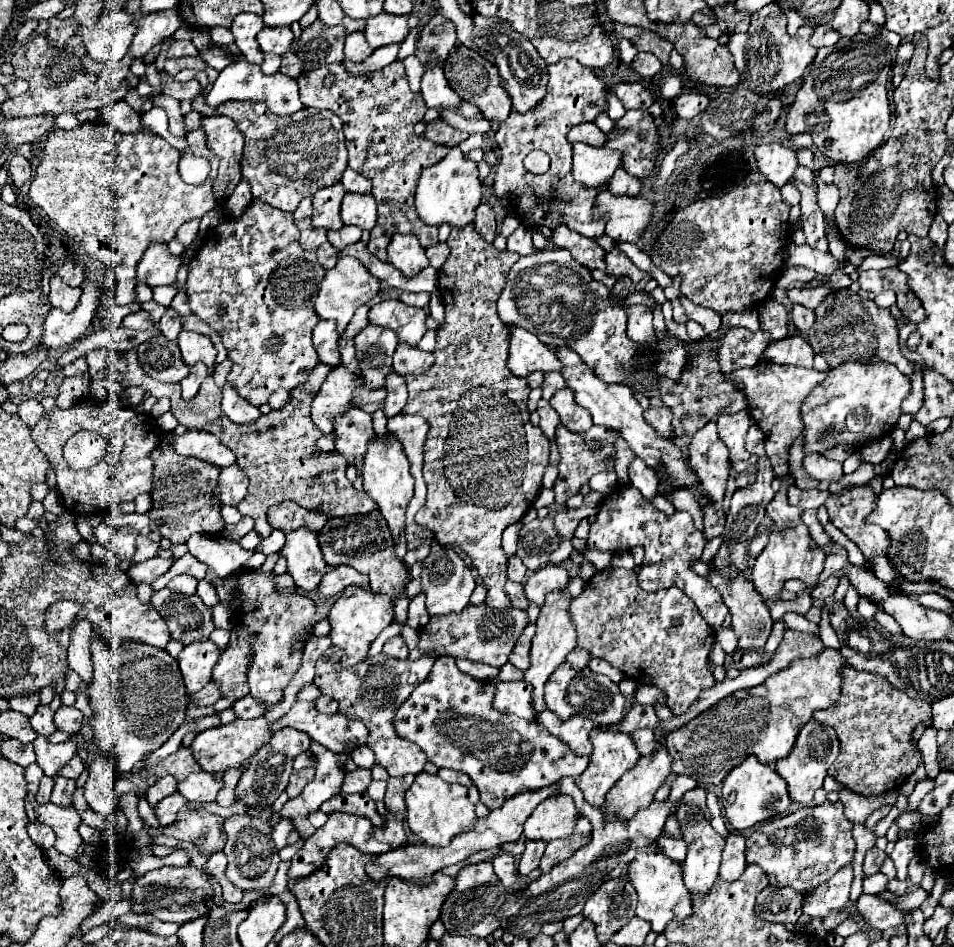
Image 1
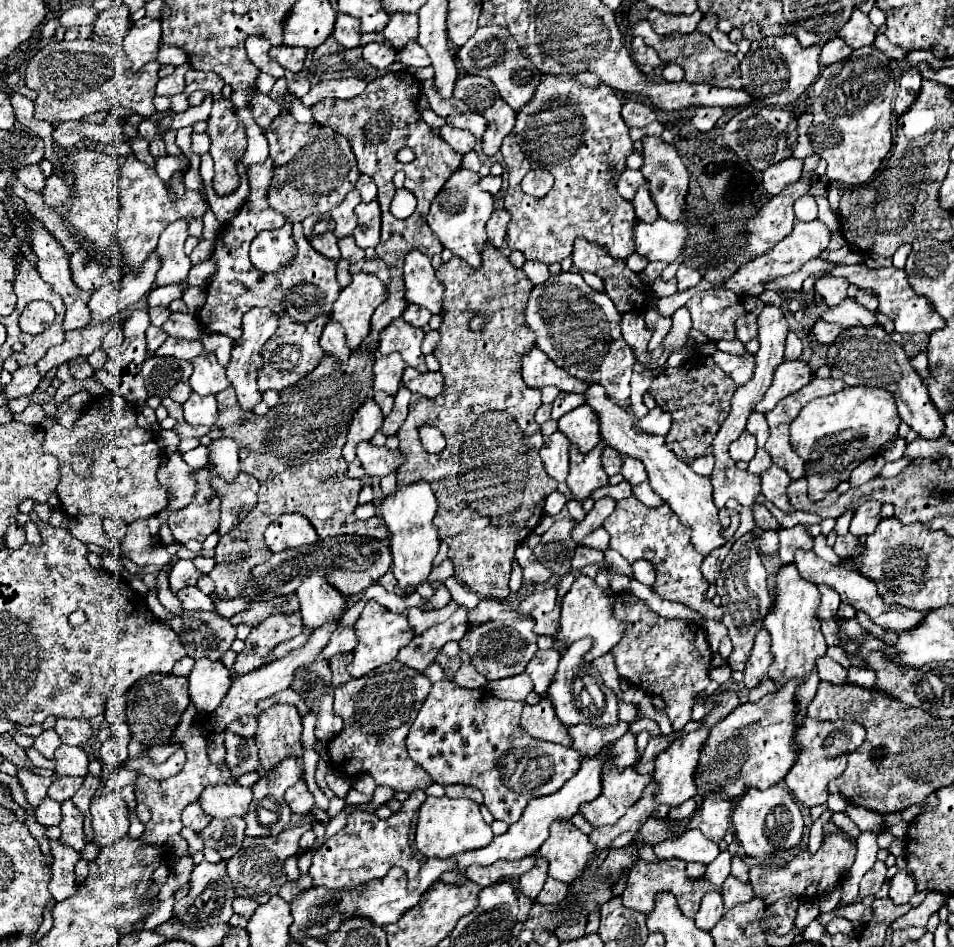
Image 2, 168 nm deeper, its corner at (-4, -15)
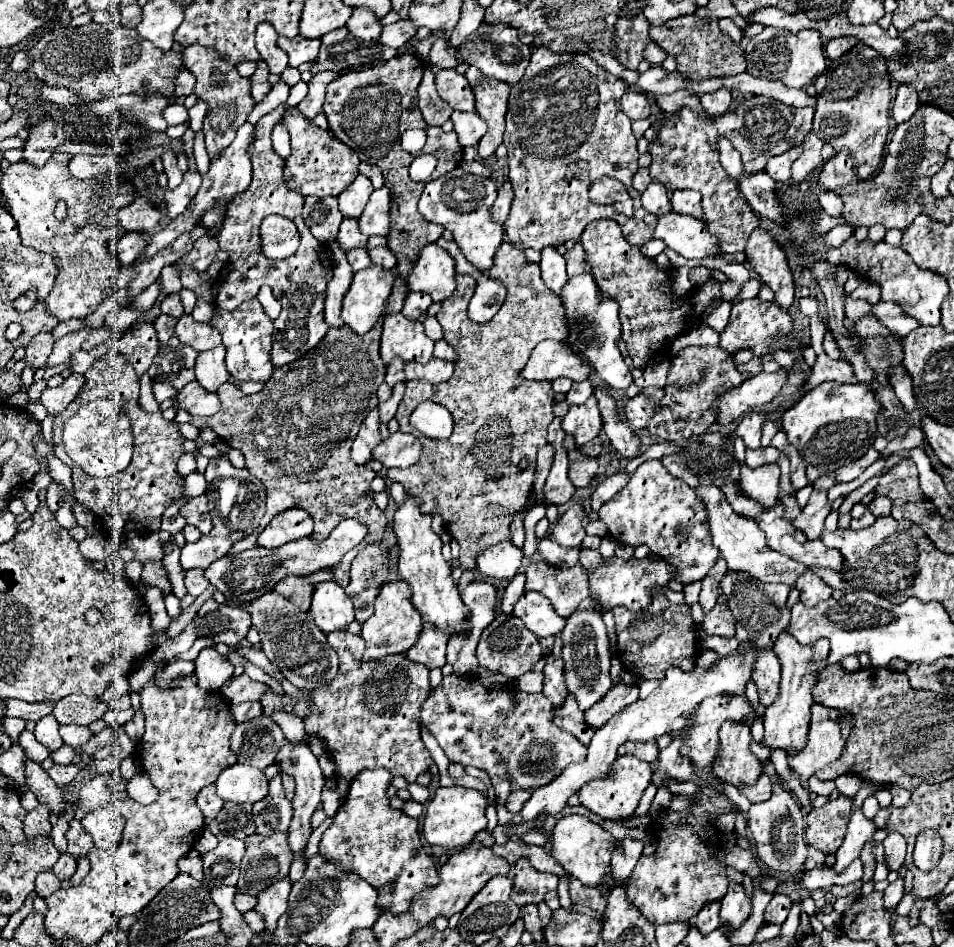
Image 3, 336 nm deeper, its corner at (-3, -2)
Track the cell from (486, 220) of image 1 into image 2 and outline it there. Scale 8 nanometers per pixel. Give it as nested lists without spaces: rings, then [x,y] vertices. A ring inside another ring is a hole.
[[[497,210],[491,214],[491,218],[487,222],[487,238],[489,238],[489,244],[493,244],[495,248],[501,248],[501,244],[505,240],[509,218],[511,216],[507,210]]]

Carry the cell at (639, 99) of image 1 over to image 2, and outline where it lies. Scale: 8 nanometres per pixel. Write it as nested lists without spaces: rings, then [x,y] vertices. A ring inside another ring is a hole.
[[[627,102],[627,104],[623,104],[621,116],[623,116],[627,126],[639,126],[639,128],[643,128],[643,126],[647,126],[647,124],[651,124],[655,120],[653,108],[645,106],[641,102]]]

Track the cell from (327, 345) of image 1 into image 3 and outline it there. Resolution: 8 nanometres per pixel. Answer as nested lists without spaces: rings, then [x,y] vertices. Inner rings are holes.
[[[334,241],[330,245],[332,251],[332,259],[334,259],[334,277],[328,283],[328,291],[326,291],[326,323],[330,327],[340,327],[342,319],[340,319],[340,311],[342,311],[342,299],[346,295],[346,291],[350,289],[354,271],[352,267],[346,263],[344,251],[340,251],[340,245]]]

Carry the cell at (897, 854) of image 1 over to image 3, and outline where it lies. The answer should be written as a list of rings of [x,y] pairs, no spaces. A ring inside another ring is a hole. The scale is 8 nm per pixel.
[[[898,877],[898,879],[892,881],[892,883],[886,887],[886,891],[884,891],[884,907],[890,909],[892,913],[896,913],[896,907],[898,907],[898,903],[900,903],[902,895],[904,895],[904,881]]]

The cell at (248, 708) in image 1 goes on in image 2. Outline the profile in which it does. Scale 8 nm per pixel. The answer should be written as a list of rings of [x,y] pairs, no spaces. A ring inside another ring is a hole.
[[[239,716],[237,720],[233,720],[229,724],[229,732],[233,734],[239,734],[239,736],[245,736],[245,738],[251,738],[253,732],[257,728],[257,718],[255,716]]]

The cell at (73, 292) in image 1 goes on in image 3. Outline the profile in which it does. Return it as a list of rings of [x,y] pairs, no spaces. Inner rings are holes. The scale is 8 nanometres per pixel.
[[[54,153],[44,167],[34,167],[28,161],[18,161],[12,163],[2,175],[2,195],[6,197],[8,213],[18,223],[22,245],[52,255],[58,267],[54,287],[44,303],[46,311],[60,321],[68,321],[72,317],[88,317],[106,295],[116,291],[116,271],[120,261],[116,265],[116,255],[110,249],[110,243],[122,235],[118,213],[136,199],[132,183],[120,177],[110,181],[80,181],[72,177],[68,171],[70,159],[70,153]],[[60,199],[68,203],[66,221],[58,221],[54,217],[54,209]],[[96,215],[108,217],[110,223],[116,223],[116,227],[92,223],[90,219]]]

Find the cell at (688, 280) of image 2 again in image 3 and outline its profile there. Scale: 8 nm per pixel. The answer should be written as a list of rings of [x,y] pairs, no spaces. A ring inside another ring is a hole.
[[[752,97],[740,103],[734,111],[724,115],[700,119],[690,109],[682,107],[678,113],[666,115],[658,134],[648,147],[652,155],[650,177],[674,193],[678,189],[694,189],[702,193],[702,207],[708,221],[708,231],[716,235],[730,255],[744,251],[744,245],[750,233],[758,227],[758,217],[738,191],[738,181],[732,179],[719,162],[717,137],[726,137],[732,141],[734,149],[742,155],[744,173],[760,173],[766,167],[770,157],[784,153],[784,115],[780,115],[784,103],[770,97]]]

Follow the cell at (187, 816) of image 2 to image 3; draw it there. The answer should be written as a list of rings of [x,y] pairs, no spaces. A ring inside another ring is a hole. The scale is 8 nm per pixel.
[[[216,785],[204,787],[204,789],[200,791],[196,803],[198,803],[198,807],[202,809],[204,817],[216,817],[218,811],[222,809],[222,805],[224,805],[224,801],[216,795]]]

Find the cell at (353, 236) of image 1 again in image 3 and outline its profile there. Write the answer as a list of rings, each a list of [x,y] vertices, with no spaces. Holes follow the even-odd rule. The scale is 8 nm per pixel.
[[[346,217],[342,223],[340,223],[340,231],[338,231],[338,237],[336,237],[340,249],[344,253],[348,253],[350,249],[354,247],[366,247],[366,241],[368,237],[364,233],[360,233],[358,229],[358,219],[350,219]]]

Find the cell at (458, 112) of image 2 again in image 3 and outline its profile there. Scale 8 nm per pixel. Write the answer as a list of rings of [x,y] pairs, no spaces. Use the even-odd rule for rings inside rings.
[[[442,69],[436,75],[438,95],[456,111],[474,111],[474,93],[468,79],[456,69]]]

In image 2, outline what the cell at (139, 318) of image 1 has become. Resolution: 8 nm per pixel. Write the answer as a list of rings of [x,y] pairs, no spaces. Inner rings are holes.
[[[155,326],[147,328],[147,350],[149,352],[155,352],[165,340],[167,340],[167,334],[161,328],[155,328]]]

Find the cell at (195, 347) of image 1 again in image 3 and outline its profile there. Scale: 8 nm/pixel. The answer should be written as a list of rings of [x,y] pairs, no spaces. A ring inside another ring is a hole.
[[[216,347],[212,351],[204,351],[196,359],[196,381],[206,389],[216,393],[216,389],[230,379],[224,365],[224,347]]]

